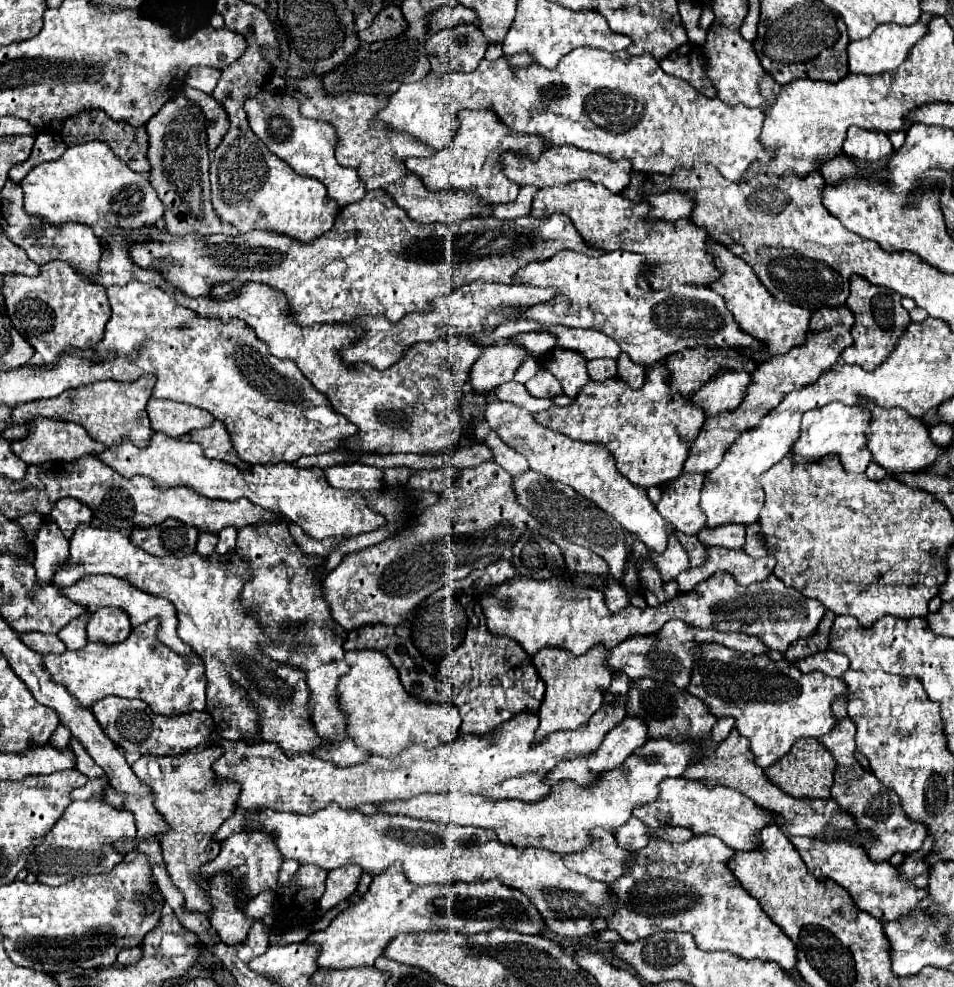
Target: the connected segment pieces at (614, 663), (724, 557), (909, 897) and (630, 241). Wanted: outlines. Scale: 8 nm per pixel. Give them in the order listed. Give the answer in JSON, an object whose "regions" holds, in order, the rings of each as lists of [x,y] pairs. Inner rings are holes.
{"regions":[[[[669,620],[667,624],[663,624],[663,628],[655,636],[633,636],[631,640],[625,640],[623,644],[617,644],[615,648],[611,648],[609,658],[607,658],[607,666],[613,674],[623,672],[631,680],[649,676],[655,680],[673,682],[677,688],[685,690],[685,686],[689,684],[691,664],[697,654],[697,644],[703,644],[703,642],[715,642],[721,646],[729,646],[737,652],[749,652],[749,654],[765,654],[765,650],[767,650],[767,646],[761,640],[757,640],[755,636],[745,636],[741,632],[719,632],[719,630],[691,628],[691,626],[683,624],[681,620]]],[[[707,546],[707,560],[699,568],[689,568],[687,572],[677,576],[677,584],[681,592],[689,592],[695,584],[711,578],[715,572],[727,572],[735,578],[735,582],[749,586],[753,582],[761,582],[773,574],[775,558],[751,558],[743,550],[729,550],[719,546]]],[[[801,836],[791,838],[791,842],[799,850],[809,872],[821,874],[823,878],[827,876],[835,880],[839,886],[847,888],[855,904],[865,912],[871,912],[877,920],[891,922],[891,920],[899,920],[903,914],[931,908],[925,888],[919,890],[911,882],[899,880],[895,866],[891,866],[889,862],[879,862],[879,864],[871,862],[861,846],[847,844],[847,842],[821,842],[815,838],[801,838]]],[[[577,180],[565,186],[537,190],[531,204],[531,216],[543,218],[555,212],[567,214],[575,222],[579,234],[589,246],[595,246],[603,252],[629,250],[645,256],[645,278],[655,290],[661,290],[661,286],[669,286],[671,280],[679,280],[681,284],[709,286],[721,274],[721,270],[715,268],[715,258],[707,248],[707,232],[703,228],[695,226],[691,220],[677,220],[675,224],[651,226],[651,222],[647,222],[647,212],[651,212],[651,206],[647,202],[633,204],[621,194],[607,192],[607,188],[601,184]]]]}

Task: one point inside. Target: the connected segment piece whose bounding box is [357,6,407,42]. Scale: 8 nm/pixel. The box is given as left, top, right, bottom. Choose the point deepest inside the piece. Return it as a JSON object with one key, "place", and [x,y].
{"place":[389,23]}

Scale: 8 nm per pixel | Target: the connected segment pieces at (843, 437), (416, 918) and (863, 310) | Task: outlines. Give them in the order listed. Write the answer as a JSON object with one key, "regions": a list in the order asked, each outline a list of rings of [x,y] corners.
{"regions":[[[[831,402],[829,406],[811,410],[803,414],[803,426],[801,434],[791,446],[791,458],[795,466],[813,464],[823,460],[823,456],[839,456],[843,468],[847,474],[861,474],[871,462],[871,452],[865,448],[865,426],[869,424],[871,414],[867,410],[861,410],[857,406],[845,406],[841,402]]],[[[395,864],[387,872],[373,878],[367,894],[361,896],[359,902],[339,912],[325,930],[311,932],[305,942],[319,948],[317,968],[345,970],[373,966],[389,940],[399,932],[455,930],[473,934],[505,928],[521,934],[539,934],[543,926],[543,918],[531,900],[525,894],[503,886],[499,880],[415,886],[405,880],[399,864]]],[[[859,276],[851,278],[851,294],[847,298],[847,306],[855,316],[855,324],[851,330],[853,344],[843,350],[841,358],[845,360],[845,364],[855,364],[855,366],[861,366],[863,370],[873,372],[895,350],[899,336],[903,336],[903,332],[907,330],[907,324],[911,322],[909,312],[901,306],[899,292],[883,286],[873,286]]]]}

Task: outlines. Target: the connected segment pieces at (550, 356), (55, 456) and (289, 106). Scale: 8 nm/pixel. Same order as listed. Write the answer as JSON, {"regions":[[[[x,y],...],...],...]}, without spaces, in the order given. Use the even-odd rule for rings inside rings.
{"regions":[[[[551,348],[541,356],[543,368],[547,368],[563,386],[565,396],[575,398],[579,390],[589,382],[587,360],[579,352],[565,352],[567,348]]],[[[39,418],[33,422],[31,426],[31,434],[23,440],[17,440],[11,444],[13,452],[25,460],[27,464],[43,464],[49,460],[63,460],[63,462],[71,462],[77,460],[85,454],[99,454],[103,452],[107,446],[101,442],[95,442],[79,424],[73,422],[59,422],[59,420],[47,420],[47,418]]],[[[261,90],[255,98],[245,102],[245,112],[249,116],[249,126],[259,140],[281,160],[285,160],[293,172],[299,176],[311,176],[325,184],[327,196],[337,202],[339,208],[365,196],[365,188],[353,168],[343,168],[335,160],[337,134],[335,128],[325,120],[309,120],[301,116],[299,102],[285,92],[265,92]]]]}

